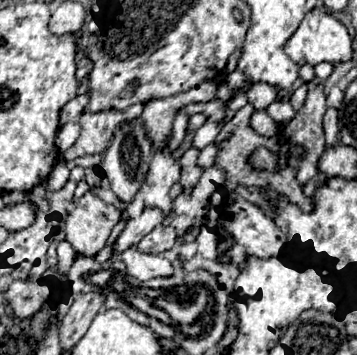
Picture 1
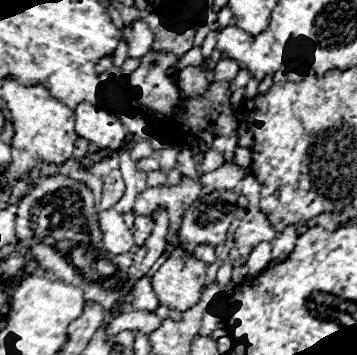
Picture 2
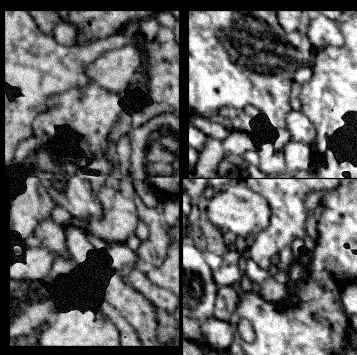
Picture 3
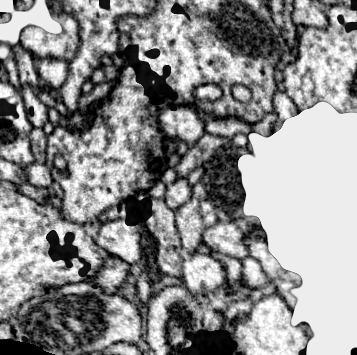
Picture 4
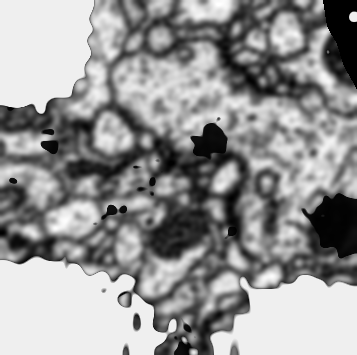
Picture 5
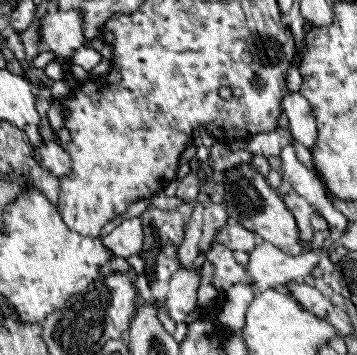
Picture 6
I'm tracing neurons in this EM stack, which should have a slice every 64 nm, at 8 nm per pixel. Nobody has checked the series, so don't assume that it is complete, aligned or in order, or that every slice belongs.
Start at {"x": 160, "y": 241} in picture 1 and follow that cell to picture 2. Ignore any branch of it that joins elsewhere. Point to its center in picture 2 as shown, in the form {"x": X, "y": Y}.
{"x": 143, "y": 228}

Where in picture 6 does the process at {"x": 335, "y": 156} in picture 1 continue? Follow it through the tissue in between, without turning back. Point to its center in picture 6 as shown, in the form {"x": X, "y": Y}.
{"x": 57, "y": 160}

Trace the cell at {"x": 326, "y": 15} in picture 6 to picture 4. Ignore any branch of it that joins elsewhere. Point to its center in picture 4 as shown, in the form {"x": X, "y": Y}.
{"x": 308, "y": 13}

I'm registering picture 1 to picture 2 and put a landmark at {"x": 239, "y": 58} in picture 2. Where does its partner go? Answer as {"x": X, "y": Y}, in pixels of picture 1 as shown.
{"x": 267, "y": 71}

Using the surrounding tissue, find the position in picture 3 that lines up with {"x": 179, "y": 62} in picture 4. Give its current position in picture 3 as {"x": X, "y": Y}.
{"x": 194, "y": 77}

